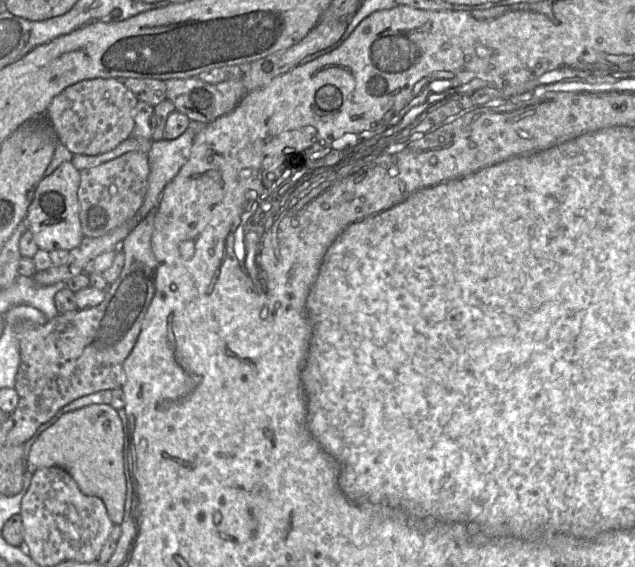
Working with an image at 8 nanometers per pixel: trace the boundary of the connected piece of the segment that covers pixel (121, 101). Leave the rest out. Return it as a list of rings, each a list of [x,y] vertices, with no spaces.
[[[95,78],[78,82],[55,96],[44,116],[53,126],[58,141],[73,155],[106,153],[131,137],[138,99],[115,78]]]

